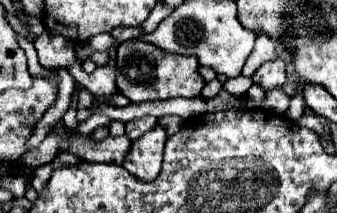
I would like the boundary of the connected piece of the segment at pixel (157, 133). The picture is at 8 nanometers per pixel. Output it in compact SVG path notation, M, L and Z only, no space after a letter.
M155 126L141 138L133 140L129 154L125 156L123 166L141 182L153 182L161 172L163 148L167 134L161 126Z

